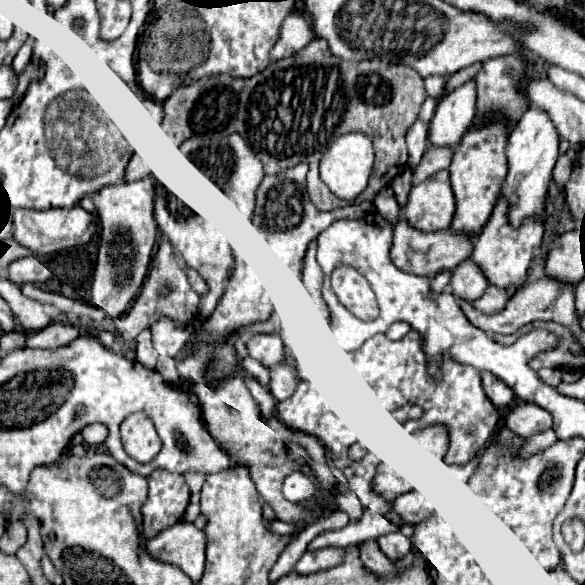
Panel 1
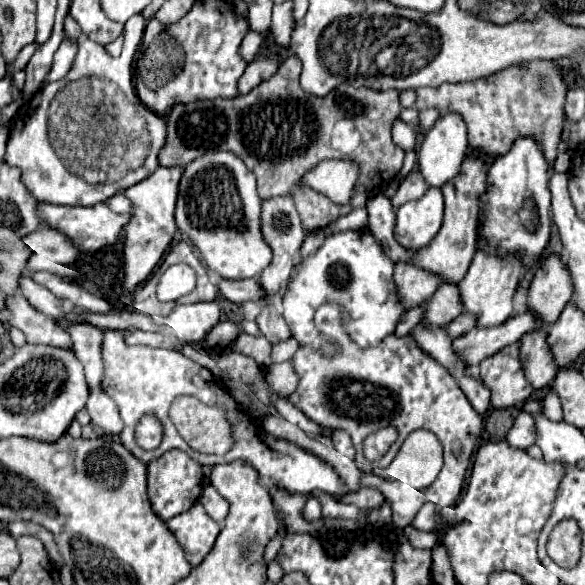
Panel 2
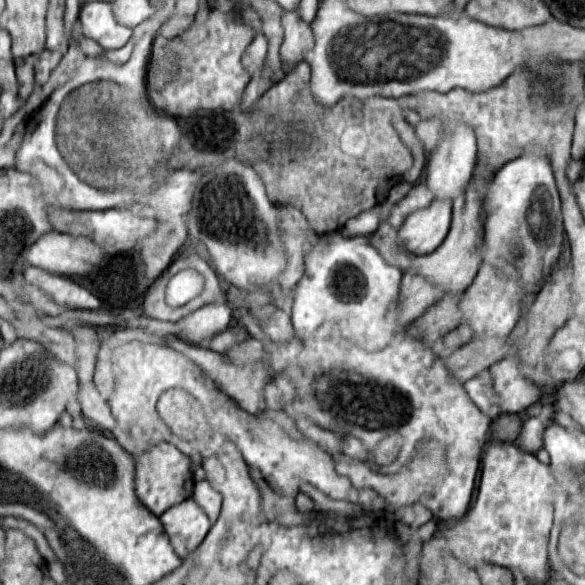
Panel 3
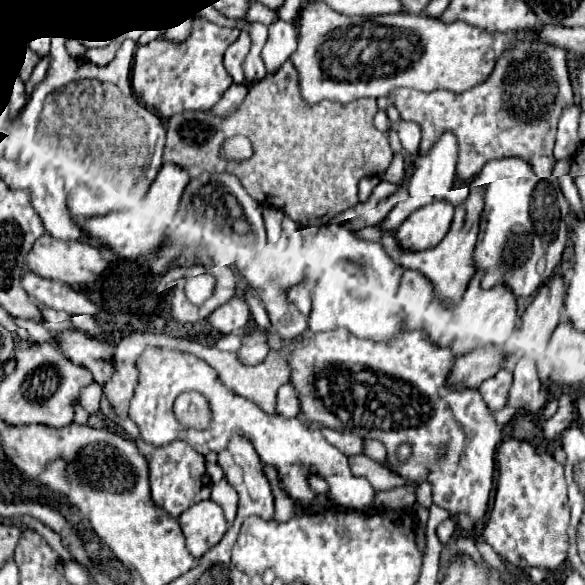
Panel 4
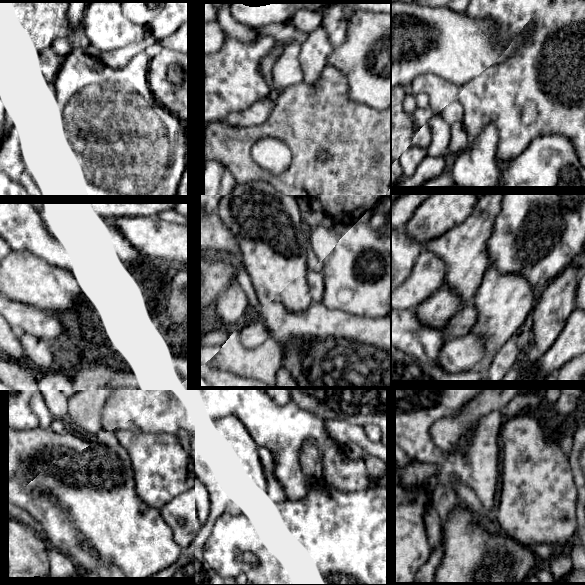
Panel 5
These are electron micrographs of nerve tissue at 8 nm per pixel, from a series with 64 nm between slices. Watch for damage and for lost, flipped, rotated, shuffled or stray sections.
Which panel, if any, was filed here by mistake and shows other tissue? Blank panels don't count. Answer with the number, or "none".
none

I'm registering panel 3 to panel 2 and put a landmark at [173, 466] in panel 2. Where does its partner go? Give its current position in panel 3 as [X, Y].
[164, 461]

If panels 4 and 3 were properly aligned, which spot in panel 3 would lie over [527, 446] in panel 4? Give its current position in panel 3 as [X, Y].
[510, 445]

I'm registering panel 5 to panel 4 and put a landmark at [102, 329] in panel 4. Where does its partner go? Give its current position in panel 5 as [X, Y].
[50, 353]

